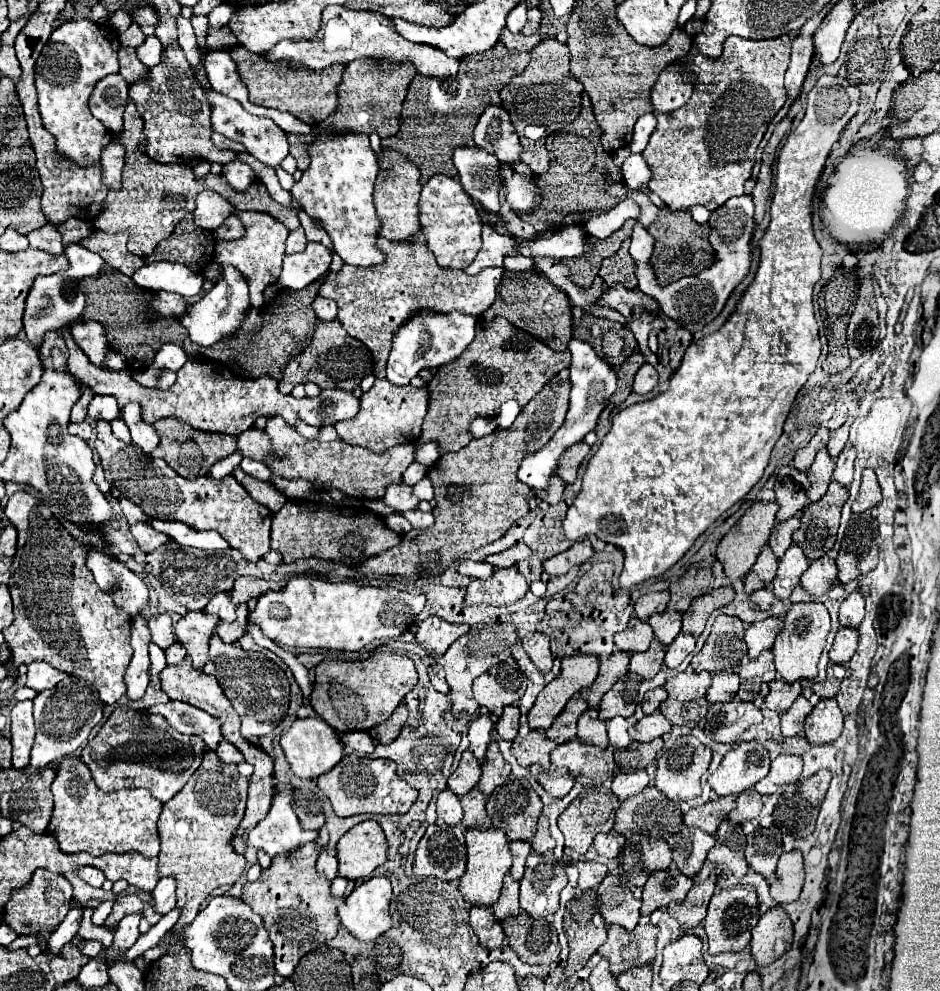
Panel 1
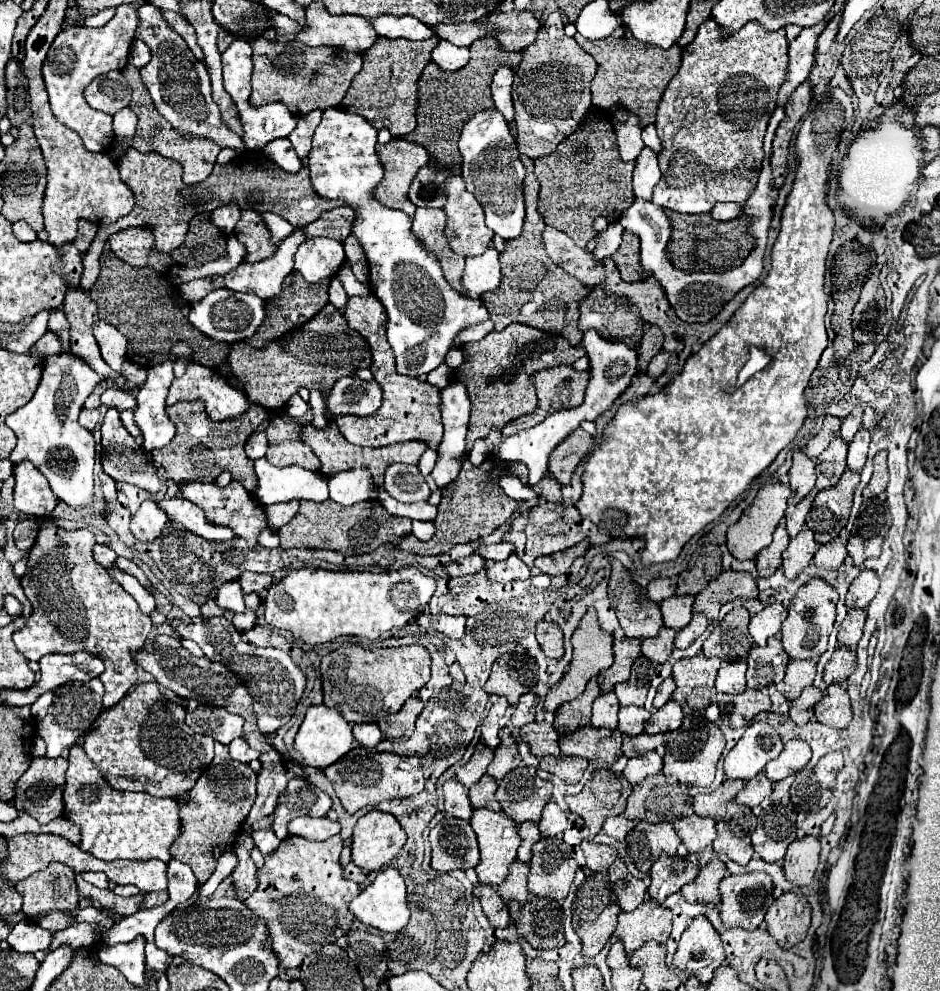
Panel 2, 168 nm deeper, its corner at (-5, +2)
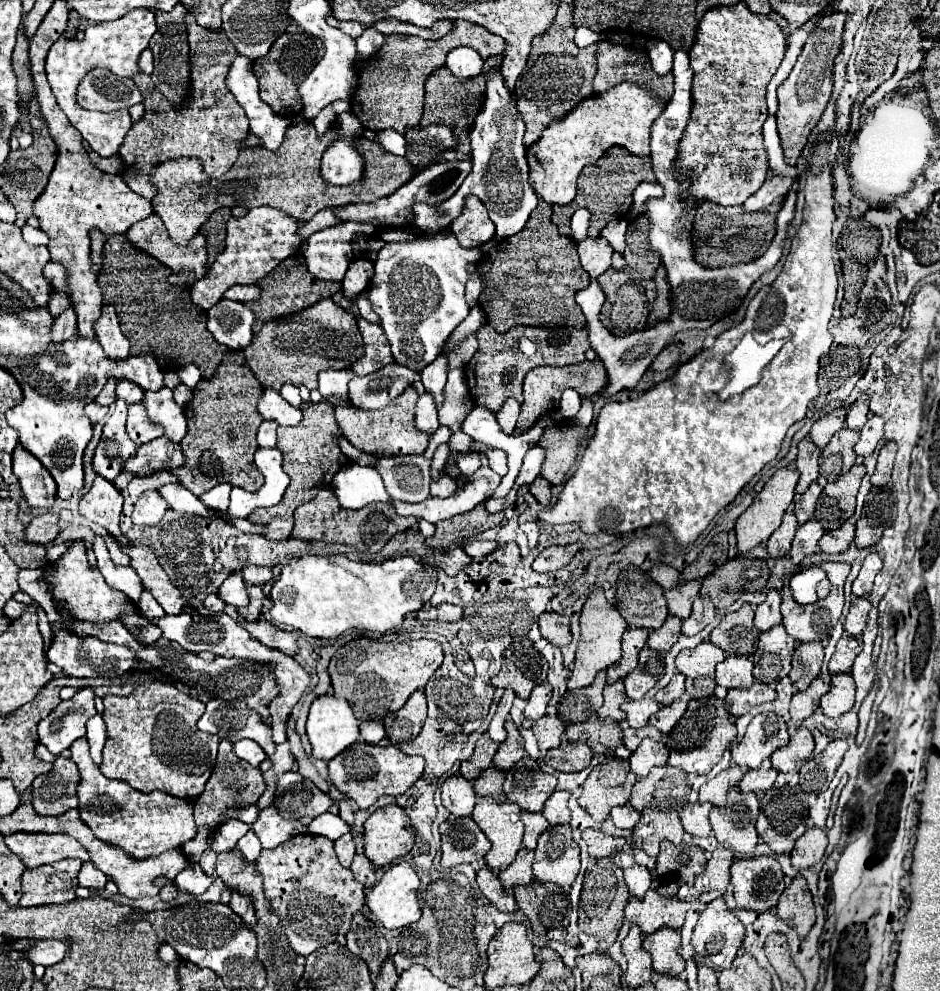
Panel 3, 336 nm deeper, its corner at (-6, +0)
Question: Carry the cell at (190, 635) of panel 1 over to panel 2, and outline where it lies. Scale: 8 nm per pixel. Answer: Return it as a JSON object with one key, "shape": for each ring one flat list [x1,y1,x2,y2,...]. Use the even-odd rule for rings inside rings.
{"shape":[[209,600,209,602,205,602,203,606,201,606,201,616,203,616,203,620,209,620,209,618,213,618,213,616,223,616,225,614,225,610,221,610,217,604,215,604,215,600]]}

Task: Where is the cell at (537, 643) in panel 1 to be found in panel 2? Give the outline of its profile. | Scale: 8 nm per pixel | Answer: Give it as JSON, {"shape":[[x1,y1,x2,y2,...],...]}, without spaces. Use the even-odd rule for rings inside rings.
{"shape":[[541,620,537,622,537,642,545,656,549,658,561,658,563,656,563,632,555,622]]}

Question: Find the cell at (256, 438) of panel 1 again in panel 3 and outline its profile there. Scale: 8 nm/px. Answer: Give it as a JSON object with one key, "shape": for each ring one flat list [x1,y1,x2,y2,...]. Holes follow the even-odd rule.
{"shape":[[318,402,318,404,306,404,306,410,302,412,302,422,296,426,280,426,278,428,278,448,284,454,284,472,290,476,290,486,282,498,280,504,272,508,256,508,250,512,248,520,252,524,262,524,264,526,264,536,270,540,282,540,292,534,294,528,294,510,310,500,316,498,316,494,322,488,332,486,334,474,346,466,348,458,342,454,338,446,338,436,344,436,340,426,336,424,334,418,334,406,328,402]]}

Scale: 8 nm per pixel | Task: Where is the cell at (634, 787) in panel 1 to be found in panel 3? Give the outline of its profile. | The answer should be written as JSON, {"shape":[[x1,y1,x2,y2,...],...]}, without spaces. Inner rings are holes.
{"shape":[[642,740,630,756,630,768,636,776,648,776,654,766,664,766,668,760,668,748,664,742]]}

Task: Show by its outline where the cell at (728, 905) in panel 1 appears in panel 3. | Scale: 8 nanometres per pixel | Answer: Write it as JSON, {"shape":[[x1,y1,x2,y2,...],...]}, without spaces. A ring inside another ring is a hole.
{"shape":[[766,854,736,860,730,872,736,904,746,910,764,912,774,908,786,888,780,864]]}

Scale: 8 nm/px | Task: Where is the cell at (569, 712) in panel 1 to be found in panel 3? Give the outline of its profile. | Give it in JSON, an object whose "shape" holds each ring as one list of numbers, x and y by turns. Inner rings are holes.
{"shape":[[600,672,596,680,580,690,566,692,566,700,560,704,558,714,568,722,584,722,590,718,590,714,596,714,596,710,602,706,602,688,606,686,606,672]]}

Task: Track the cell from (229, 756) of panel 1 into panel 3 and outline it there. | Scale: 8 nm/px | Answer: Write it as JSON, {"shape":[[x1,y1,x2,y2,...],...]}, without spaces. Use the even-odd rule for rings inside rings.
{"shape":[[238,740,234,744,234,754,252,766,258,766,262,760,266,760,266,752,254,740]]}

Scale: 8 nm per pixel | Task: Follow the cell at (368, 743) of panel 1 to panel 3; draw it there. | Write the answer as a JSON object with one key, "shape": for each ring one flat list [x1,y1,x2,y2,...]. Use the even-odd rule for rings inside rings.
{"shape":[[366,720,366,722,360,724,360,736,368,744,378,744,386,736,384,724,376,722,376,720]]}

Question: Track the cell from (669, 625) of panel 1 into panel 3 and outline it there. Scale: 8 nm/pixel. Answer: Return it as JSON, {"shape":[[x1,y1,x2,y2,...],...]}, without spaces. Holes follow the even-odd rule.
{"shape":[[692,580,688,584,676,586,674,590,664,590,664,596,668,600,668,610,670,614,686,620,692,610,692,602,700,592,700,580]]}

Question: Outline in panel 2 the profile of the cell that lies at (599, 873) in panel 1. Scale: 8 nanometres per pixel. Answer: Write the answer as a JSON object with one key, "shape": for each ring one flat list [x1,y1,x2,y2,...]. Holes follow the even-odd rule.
{"shape":[[581,842,581,850,585,854,585,860,587,860,587,868,591,872,601,872,601,870,607,870,615,858,617,858,617,852,611,848,611,846,605,846,605,844,593,844,593,842]]}

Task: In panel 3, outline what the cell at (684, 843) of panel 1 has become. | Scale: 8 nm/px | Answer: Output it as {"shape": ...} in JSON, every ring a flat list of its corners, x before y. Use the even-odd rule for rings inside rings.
{"shape":[[698,800,686,802,686,806,678,808,684,830,692,836,710,836,710,832,712,832,710,820,708,820,710,808,712,808,712,804,708,804,708,802,700,804]]}

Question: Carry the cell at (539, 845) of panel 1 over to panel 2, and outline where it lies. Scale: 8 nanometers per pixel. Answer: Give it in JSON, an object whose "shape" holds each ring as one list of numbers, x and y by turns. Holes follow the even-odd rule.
{"shape":[[551,800,545,808,543,808,543,816,539,822,539,832,543,838,553,838,563,834,567,828,567,814]]}

